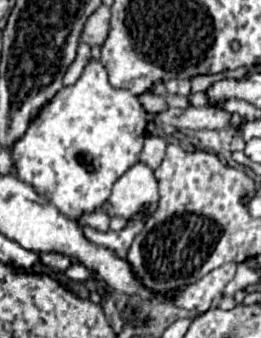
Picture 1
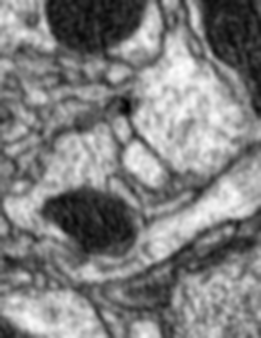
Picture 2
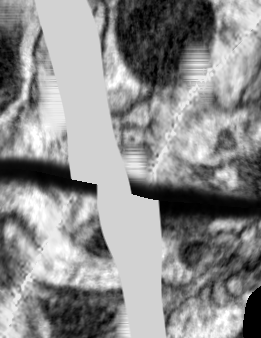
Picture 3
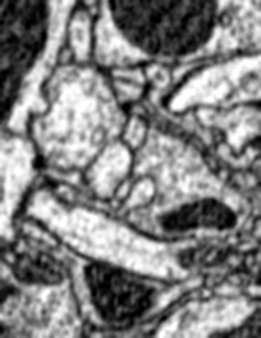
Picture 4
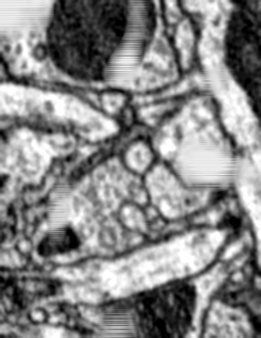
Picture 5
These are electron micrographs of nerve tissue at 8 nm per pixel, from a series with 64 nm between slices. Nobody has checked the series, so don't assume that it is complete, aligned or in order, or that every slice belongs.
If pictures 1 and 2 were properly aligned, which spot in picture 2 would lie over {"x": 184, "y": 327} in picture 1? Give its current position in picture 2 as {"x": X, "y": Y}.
{"x": 96, "y": 302}

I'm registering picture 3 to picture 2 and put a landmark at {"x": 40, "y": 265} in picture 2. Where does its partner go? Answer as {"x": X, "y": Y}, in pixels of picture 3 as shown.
{"x": 223, "y": 268}

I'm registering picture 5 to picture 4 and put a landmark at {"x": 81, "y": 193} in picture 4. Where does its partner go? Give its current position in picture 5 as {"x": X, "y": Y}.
{"x": 192, "y": 212}

